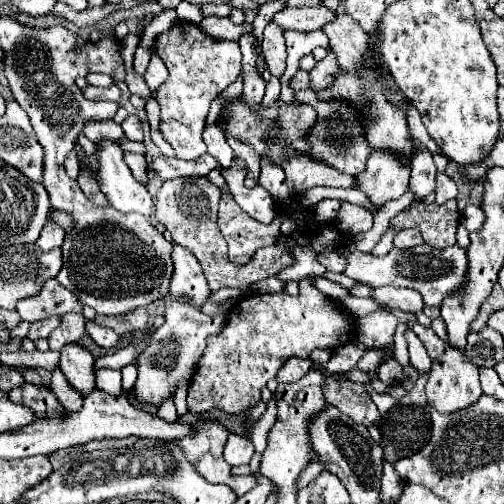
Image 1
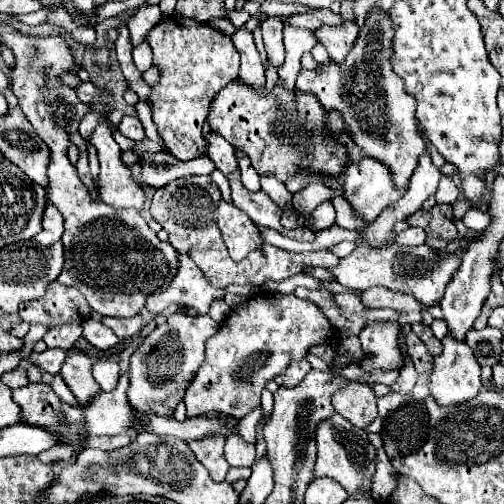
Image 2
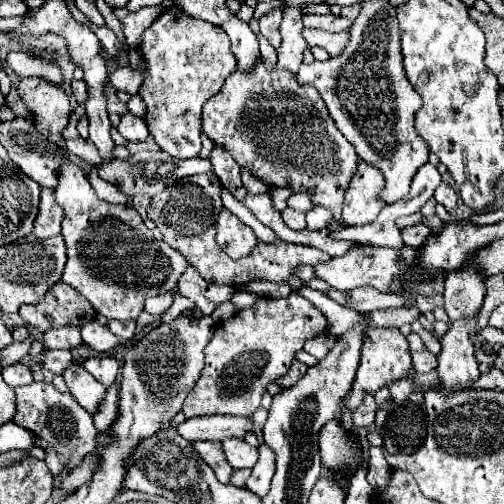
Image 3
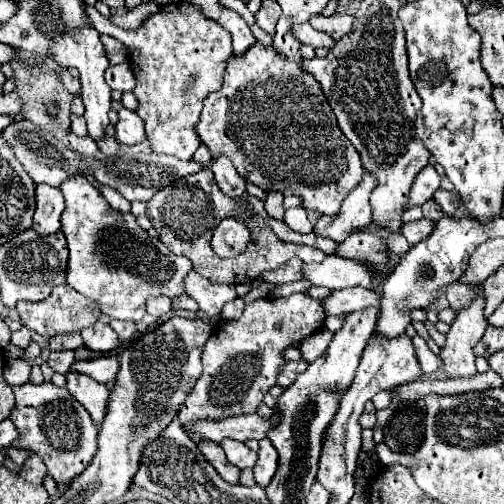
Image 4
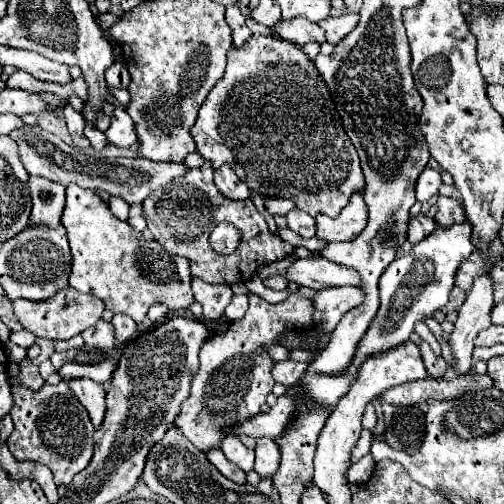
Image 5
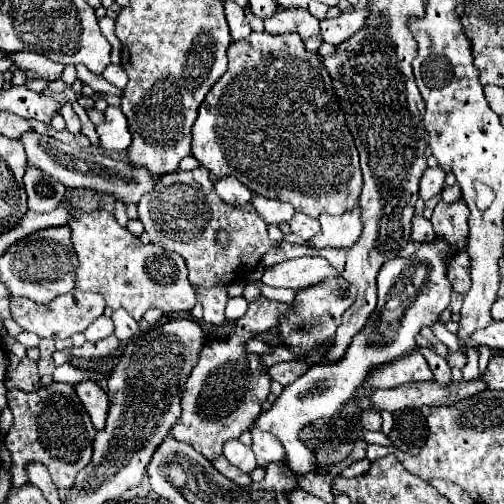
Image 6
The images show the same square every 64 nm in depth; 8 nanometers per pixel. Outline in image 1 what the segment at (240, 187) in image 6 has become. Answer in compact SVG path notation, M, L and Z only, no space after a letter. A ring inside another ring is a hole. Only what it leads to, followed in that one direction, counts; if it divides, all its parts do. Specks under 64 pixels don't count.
M216 124L206 126L204 130L204 142L208 146L208 154L212 158L216 158L216 162L220 164L220 168L230 168L234 162L234 152L230 148L230 144L226 142L226 136L220 132L220 128Z

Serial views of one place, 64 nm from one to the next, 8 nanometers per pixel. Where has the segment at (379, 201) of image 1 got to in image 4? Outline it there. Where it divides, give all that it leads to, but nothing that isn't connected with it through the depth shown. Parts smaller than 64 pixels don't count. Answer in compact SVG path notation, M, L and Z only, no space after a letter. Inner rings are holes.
M364 172L362 184L344 198L338 216L322 215L314 226L314 234L326 236L334 242L342 242L358 228L366 228L372 222L368 196L374 190L374 186L376 186L376 178Z

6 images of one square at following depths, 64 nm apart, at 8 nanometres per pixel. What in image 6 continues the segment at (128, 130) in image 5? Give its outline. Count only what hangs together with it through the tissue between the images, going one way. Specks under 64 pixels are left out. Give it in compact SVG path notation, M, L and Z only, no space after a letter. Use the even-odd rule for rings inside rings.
M108 106L104 110L104 122L96 126L98 138L100 138L100 148L102 150L126 150L132 142L132 136L128 132L128 122L126 116L118 106Z

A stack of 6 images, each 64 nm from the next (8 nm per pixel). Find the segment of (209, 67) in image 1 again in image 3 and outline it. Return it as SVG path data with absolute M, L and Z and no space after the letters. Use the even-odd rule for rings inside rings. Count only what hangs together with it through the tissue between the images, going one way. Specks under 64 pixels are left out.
M172 6L166 12L162 12L152 22L150 28L144 30L144 34L138 42L138 50L144 56L144 72L148 74L148 78L142 82L138 94L142 96L142 100L146 104L146 124L148 124L150 136L156 140L160 150L168 152L172 158L186 160L186 158L198 156L198 152L202 148L202 140L200 140L202 106L210 96L214 96L222 88L228 74L232 74L236 70L236 58L230 50L228 34L222 28L218 28L210 22L204 22L200 18L188 16L182 8Z

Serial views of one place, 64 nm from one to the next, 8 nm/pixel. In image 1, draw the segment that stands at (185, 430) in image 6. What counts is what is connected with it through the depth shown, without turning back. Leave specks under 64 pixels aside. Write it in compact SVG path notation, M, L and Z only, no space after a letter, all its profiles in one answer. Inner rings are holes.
M300 280L300 294L252 293L234 304L220 336L210 336L206 352L188 386L188 410L204 414L220 408L242 414L260 402L260 390L278 374L284 360L308 358L314 348L336 350L356 336L352 316L342 304L318 292L310 280Z

